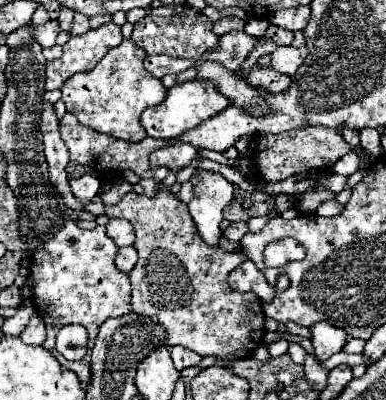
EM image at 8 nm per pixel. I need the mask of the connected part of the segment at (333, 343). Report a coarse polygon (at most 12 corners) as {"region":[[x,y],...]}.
{"region":[[330,323],[310,327],[320,361],[342,351],[344,329]]}

